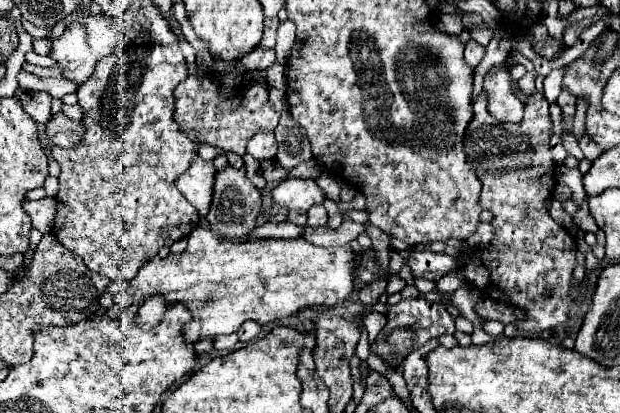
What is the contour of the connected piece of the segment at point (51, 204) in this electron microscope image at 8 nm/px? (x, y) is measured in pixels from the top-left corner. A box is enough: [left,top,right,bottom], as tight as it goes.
[25,199,57,233]

